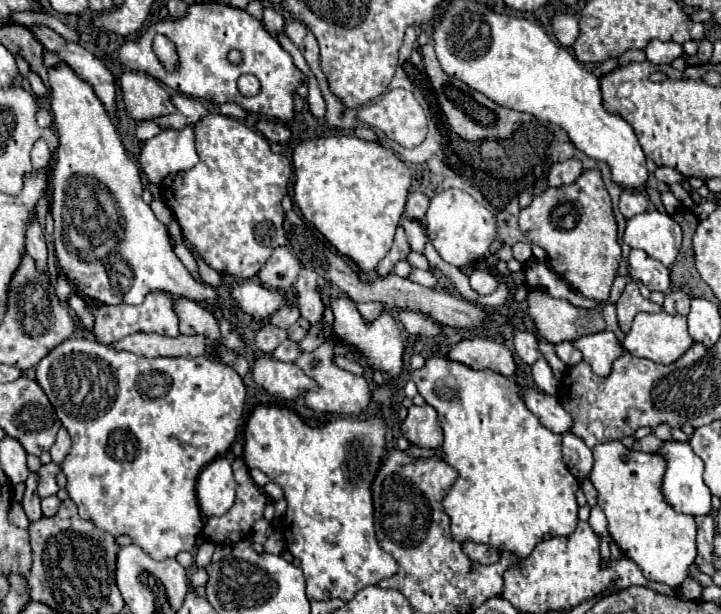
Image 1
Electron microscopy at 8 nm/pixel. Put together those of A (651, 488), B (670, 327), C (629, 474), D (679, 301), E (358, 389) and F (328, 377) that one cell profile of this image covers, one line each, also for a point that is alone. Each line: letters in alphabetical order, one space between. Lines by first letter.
A C
B
D
E F

